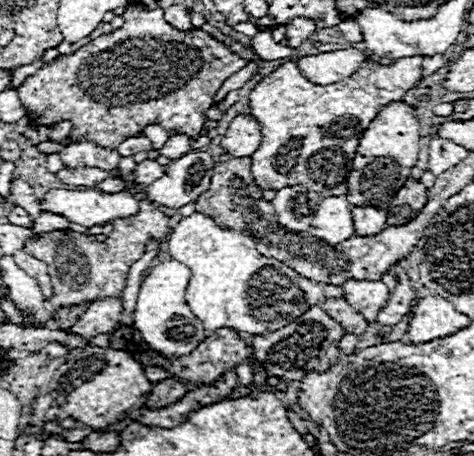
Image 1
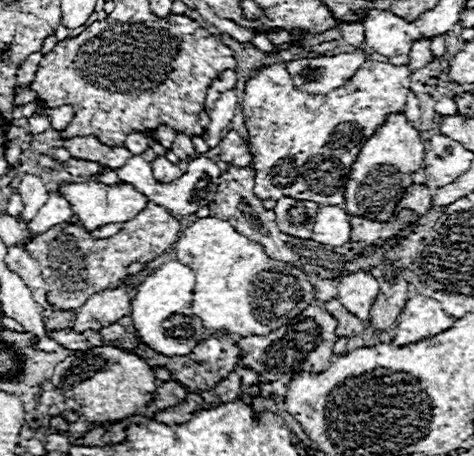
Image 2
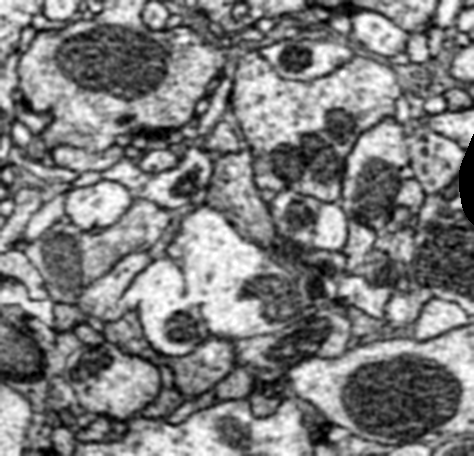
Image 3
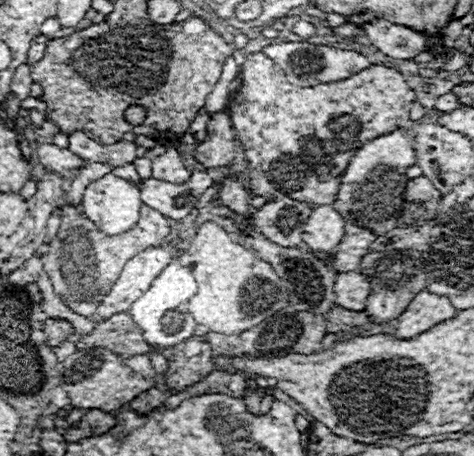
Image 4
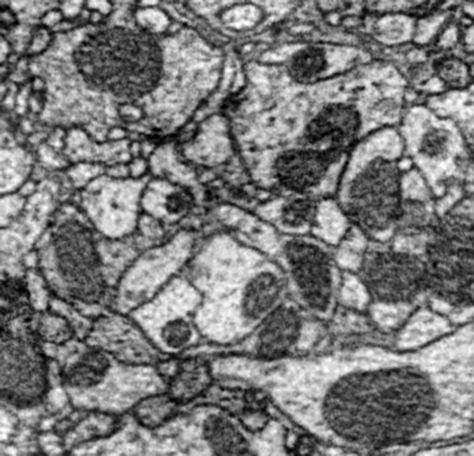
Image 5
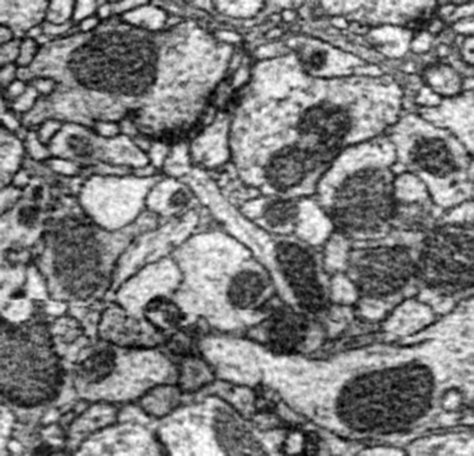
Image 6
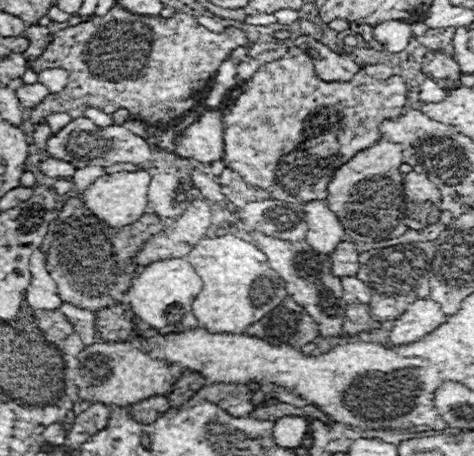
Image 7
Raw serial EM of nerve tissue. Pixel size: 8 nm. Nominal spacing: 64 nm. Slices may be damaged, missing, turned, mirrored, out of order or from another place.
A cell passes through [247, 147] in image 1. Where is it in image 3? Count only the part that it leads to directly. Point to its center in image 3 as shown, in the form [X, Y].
[223, 140]

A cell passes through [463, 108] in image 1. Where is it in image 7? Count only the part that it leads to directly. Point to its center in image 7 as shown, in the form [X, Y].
[442, 67]

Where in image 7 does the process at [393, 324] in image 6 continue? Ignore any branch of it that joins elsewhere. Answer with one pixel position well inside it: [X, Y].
[422, 317]

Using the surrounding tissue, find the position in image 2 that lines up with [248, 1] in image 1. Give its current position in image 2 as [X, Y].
[241, 0]

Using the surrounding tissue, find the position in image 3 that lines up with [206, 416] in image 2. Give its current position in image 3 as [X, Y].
[204, 416]

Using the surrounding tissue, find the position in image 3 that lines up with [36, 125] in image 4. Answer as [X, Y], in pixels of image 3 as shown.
[19, 137]

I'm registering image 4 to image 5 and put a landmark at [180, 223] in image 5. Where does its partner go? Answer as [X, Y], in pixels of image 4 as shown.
[182, 219]

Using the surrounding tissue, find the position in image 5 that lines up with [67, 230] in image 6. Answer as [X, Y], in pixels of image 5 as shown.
[72, 233]

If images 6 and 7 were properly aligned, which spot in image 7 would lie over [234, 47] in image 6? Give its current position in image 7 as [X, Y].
[232, 44]

